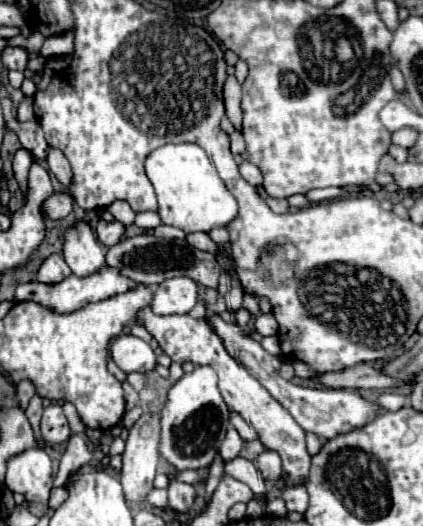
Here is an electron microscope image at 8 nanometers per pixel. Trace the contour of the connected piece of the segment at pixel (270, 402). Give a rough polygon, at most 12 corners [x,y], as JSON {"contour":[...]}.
{"contour":[[207,317],[137,321],[177,363],[213,367],[227,407],[305,483],[311,455],[289,411],[227,353]]}

